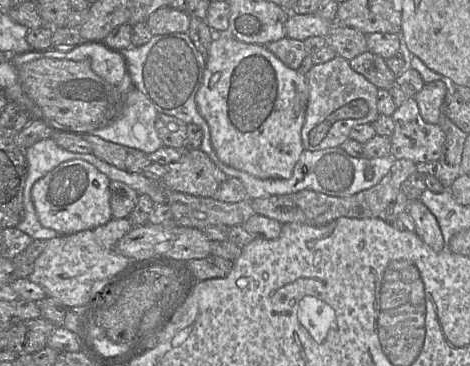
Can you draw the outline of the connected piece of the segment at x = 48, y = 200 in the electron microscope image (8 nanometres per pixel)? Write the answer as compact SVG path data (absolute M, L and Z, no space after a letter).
M72 159L61 163L32 187L31 196L39 222L59 235L74 234L106 224L113 218L110 183L105 174L86 160Z

